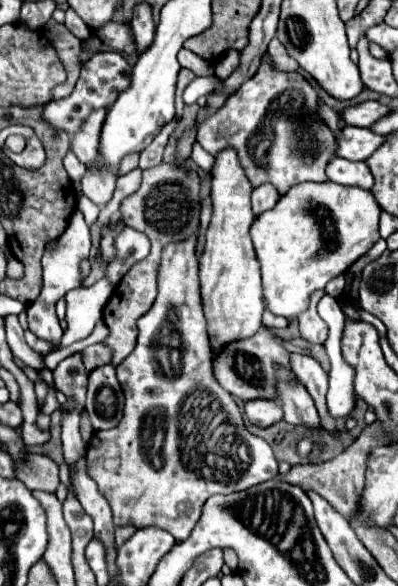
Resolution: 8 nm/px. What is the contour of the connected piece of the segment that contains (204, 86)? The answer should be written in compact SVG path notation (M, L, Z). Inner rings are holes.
M207 76L207 78L195 78L183 92L183 102L185 104L195 104L197 98L201 96L209 96L215 88L215 78Z

